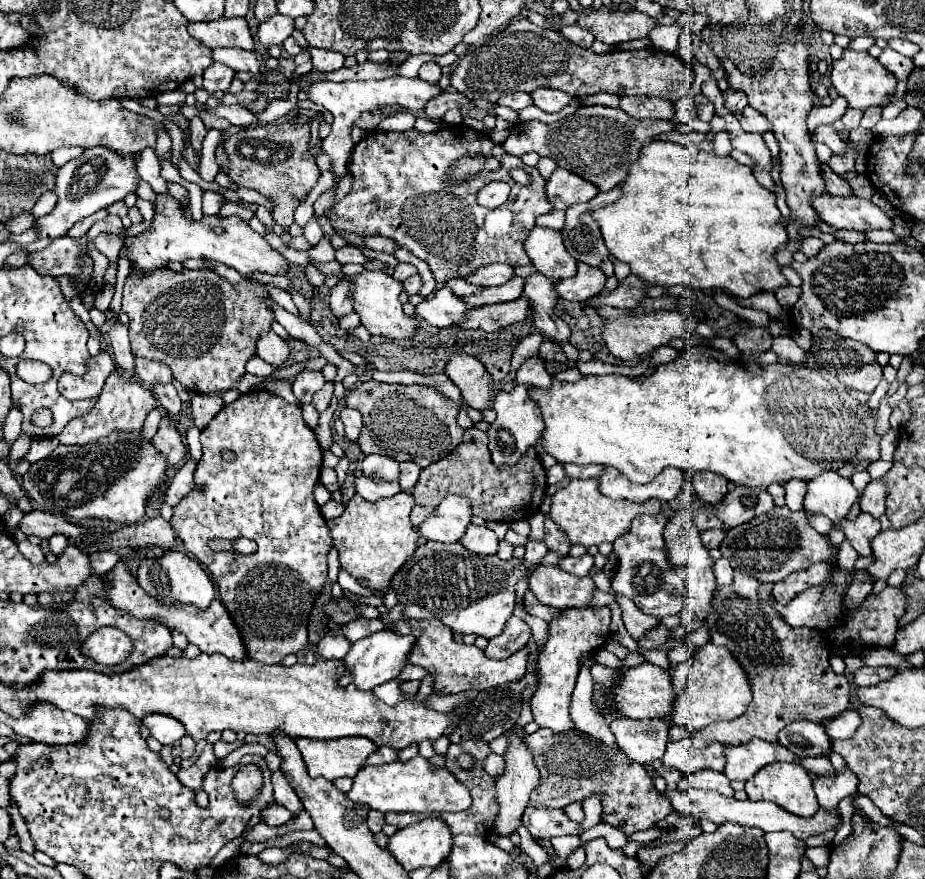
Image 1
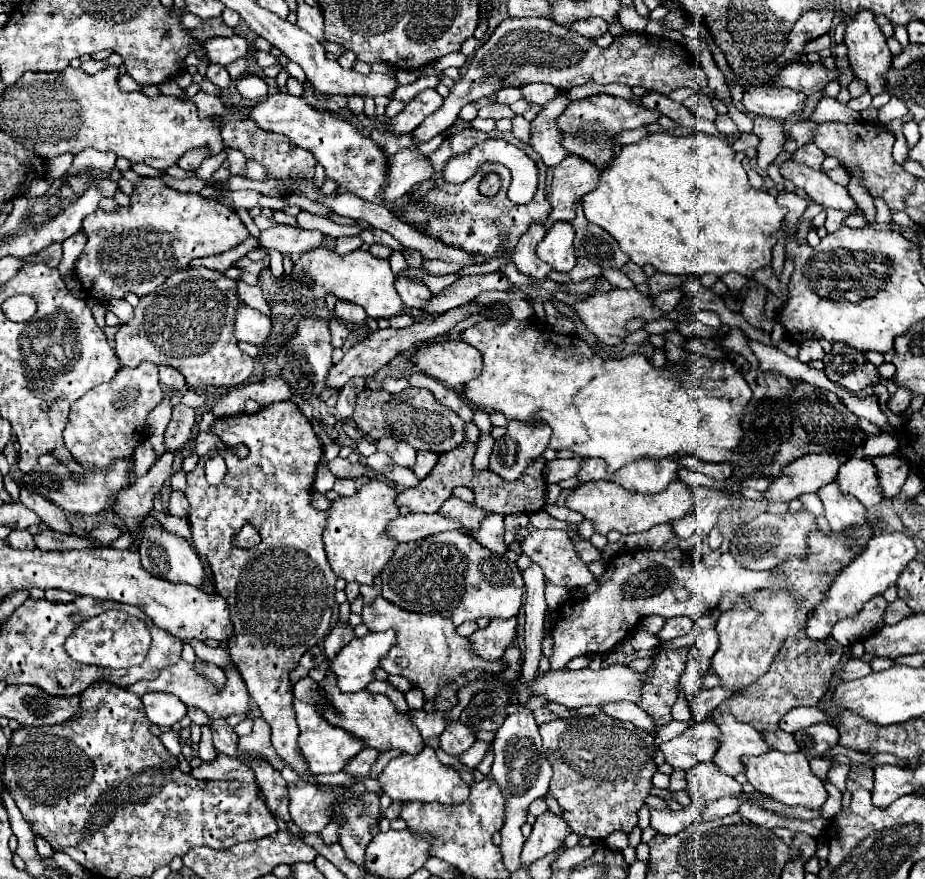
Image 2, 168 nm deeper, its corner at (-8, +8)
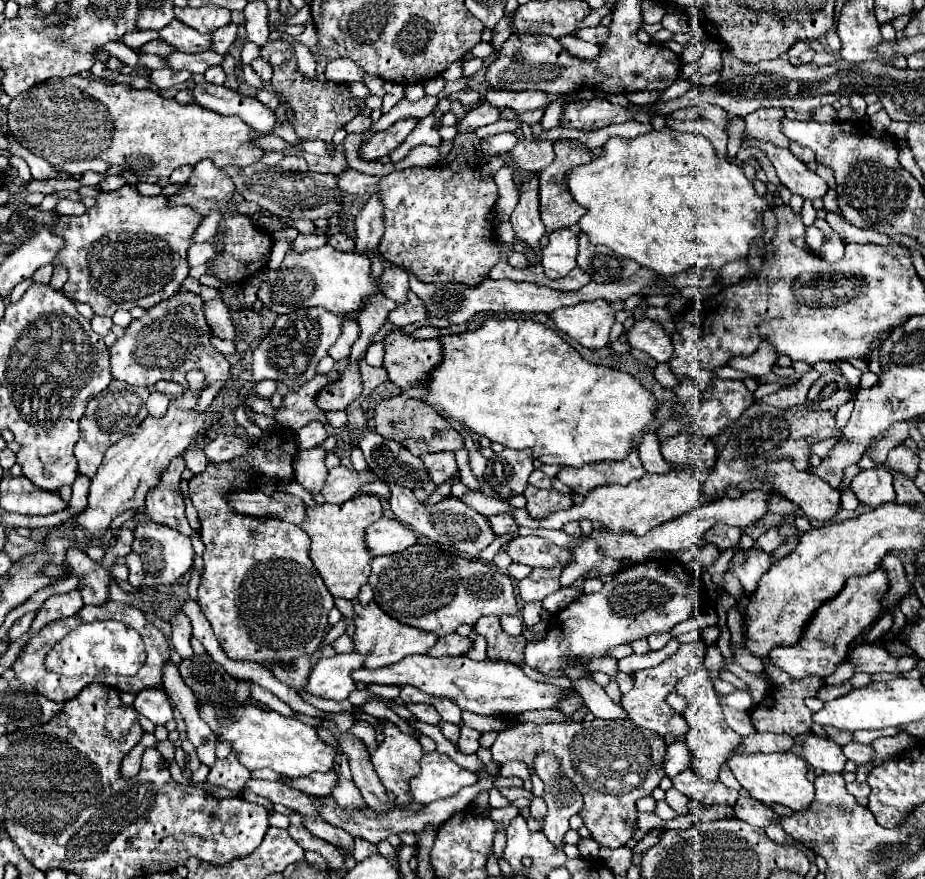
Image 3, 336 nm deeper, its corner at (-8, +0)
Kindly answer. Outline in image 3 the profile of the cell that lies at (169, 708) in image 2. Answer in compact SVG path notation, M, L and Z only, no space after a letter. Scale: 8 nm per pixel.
M148 688L138 692L134 708L156 726L166 726L170 720L174 720L174 708L164 690L158 688Z

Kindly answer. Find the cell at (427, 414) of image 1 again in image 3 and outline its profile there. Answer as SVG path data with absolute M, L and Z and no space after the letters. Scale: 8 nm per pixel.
M404 394L382 400L376 410L374 410L374 430L388 438L388 440L396 440L402 446L406 446L414 456L422 456L426 452L442 452L442 450L460 450L464 448L464 438L436 412L432 412L432 408L422 402L422 400L414 400L414 398L406 398Z

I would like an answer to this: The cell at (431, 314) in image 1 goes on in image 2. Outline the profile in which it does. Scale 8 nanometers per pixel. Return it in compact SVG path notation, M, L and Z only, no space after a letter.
M396 276L394 288L408 308L420 308L432 296L424 282L414 282L408 276Z

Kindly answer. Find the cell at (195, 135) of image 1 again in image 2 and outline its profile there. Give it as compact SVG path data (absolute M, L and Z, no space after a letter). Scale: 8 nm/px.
M190 150L188 154L184 154L180 160L178 160L178 166L186 172L192 172L200 166L200 162L208 158L208 150Z

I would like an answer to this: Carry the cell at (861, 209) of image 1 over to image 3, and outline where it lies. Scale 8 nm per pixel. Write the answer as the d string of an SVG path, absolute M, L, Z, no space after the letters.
M752 138L744 140L750 140L752 146L764 150L764 154L776 168L782 186L790 188L794 194L800 194L804 200L816 200L826 196L828 184L816 172L812 172L804 162L800 162L788 148L778 148L770 142L758 142Z

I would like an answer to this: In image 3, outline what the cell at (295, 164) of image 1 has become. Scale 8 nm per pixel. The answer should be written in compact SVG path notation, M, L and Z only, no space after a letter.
M286 156L286 158L280 162L280 168L282 168L282 170L298 170L298 172L308 170L306 160L304 160L302 156Z

